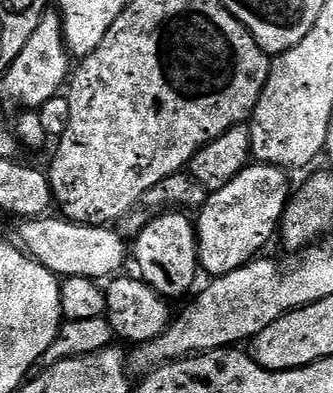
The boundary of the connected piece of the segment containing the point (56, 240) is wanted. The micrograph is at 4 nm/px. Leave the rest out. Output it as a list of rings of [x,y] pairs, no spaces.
[[[45,217],[25,219],[19,224],[19,242],[26,248],[27,254],[37,259],[43,267],[61,280],[70,277],[86,277],[97,281],[108,281],[119,276],[124,267],[124,258],[129,258],[130,247],[124,244],[119,233],[111,226],[91,227],[85,223],[72,223],[63,217]]]

